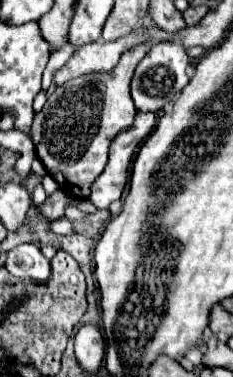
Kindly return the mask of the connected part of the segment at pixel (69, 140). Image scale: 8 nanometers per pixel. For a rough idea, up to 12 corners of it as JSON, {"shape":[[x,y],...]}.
{"shape":[[151,40],[111,72],[57,86],[35,114],[37,158],[89,196],[137,116],[129,84]]}

